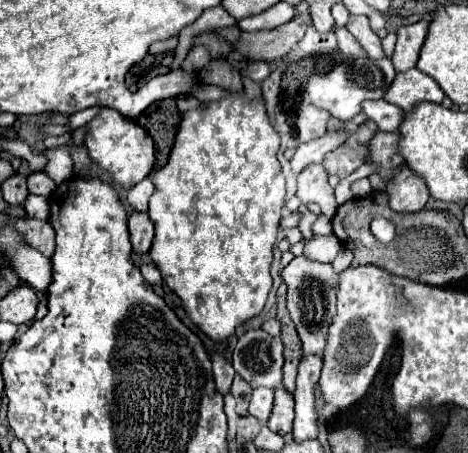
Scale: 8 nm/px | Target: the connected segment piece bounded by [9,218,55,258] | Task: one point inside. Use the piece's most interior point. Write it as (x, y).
(39, 233)

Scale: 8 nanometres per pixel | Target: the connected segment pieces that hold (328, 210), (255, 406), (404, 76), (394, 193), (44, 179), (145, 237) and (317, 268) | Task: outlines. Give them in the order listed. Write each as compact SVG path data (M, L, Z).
M309 164L297 178L297 196L303 204L317 202L323 215L332 219L338 205L333 196L333 188L329 186L329 174L323 164Z
M255 388L253 390L253 398L249 404L249 412L259 418L261 422L269 420L271 408L273 408L273 388Z
M419 68L397 72L393 84L385 92L385 100L391 104L397 104L405 112L415 108L419 102L439 104L443 98L445 94L439 88L439 84Z
M401 166L401 170L387 182L389 206L395 212L419 212L425 208L429 190L423 178L411 172L411 168Z
M33 172L27 178L27 186L30 194L49 197L57 184L45 172Z
M131 212L129 214L129 234L133 242L133 250L145 254L151 248L153 240L153 222L147 212Z
M295 256L283 270L283 282L287 284L287 308L291 320L297 328L297 334L303 342L303 356L315 354L323 358L327 344L327 330L331 326L331 318L335 316L335 286L339 282L339 274L331 264L309 260L307 256Z

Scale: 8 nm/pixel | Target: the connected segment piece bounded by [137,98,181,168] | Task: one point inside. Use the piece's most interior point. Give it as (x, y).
(161, 119)

